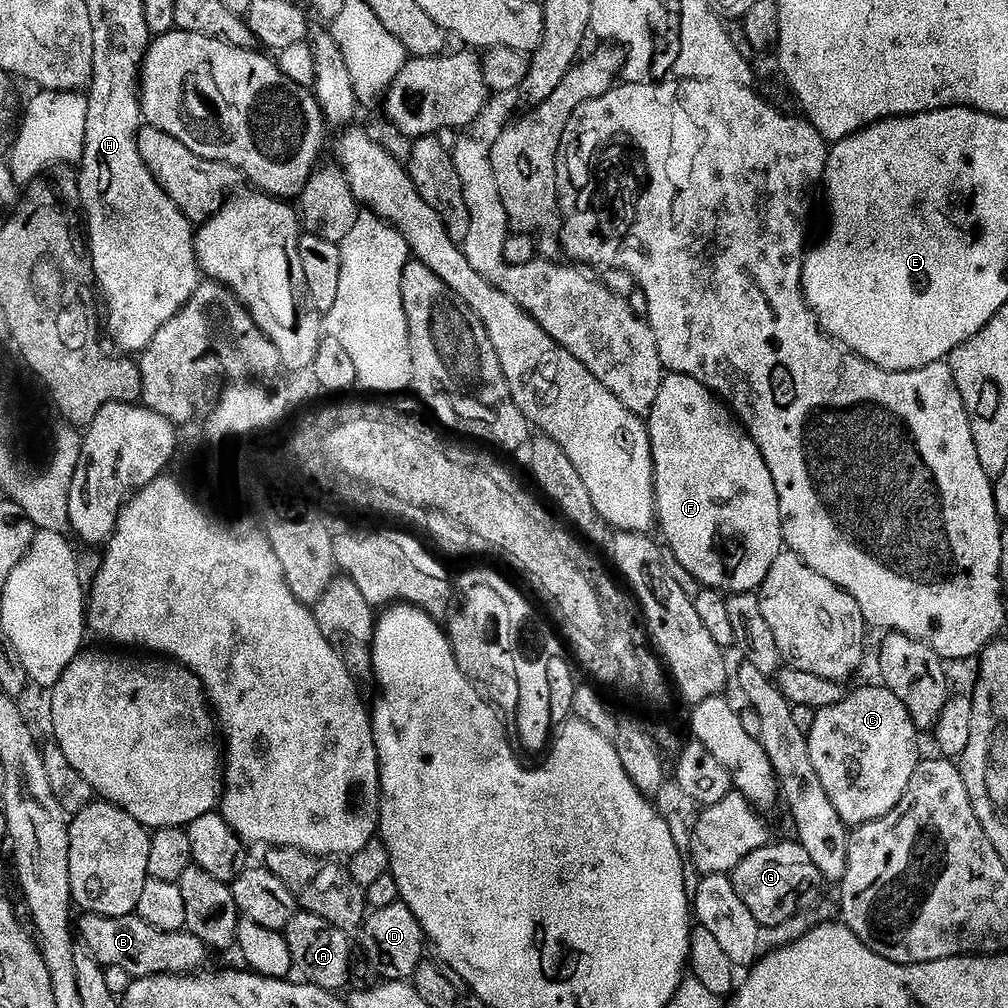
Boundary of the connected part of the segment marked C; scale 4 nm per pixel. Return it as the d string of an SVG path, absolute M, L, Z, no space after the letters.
M883 686L849 691L842 702L817 711L814 726L810 726L807 733L810 759L823 789L845 824L859 826L881 820L898 806L898 802L902 802L902 794L906 794L906 786L910 786L910 778L914 778L914 770L922 756L916 736L918 730L906 706L902 706L896 695Z

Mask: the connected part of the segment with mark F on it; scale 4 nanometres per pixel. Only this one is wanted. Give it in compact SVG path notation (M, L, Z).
M677 372L665 375L646 423L654 462L658 532L660 528L670 556L672 551L673 558L697 580L697 585L725 594L756 592L786 545L778 490L774 490L770 466L766 466L766 458L762 458L751 434L716 393Z

